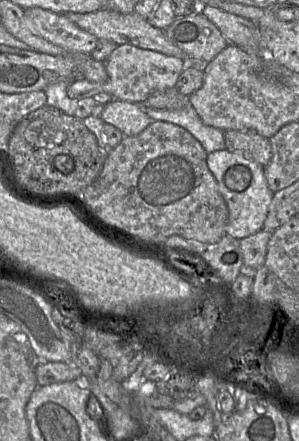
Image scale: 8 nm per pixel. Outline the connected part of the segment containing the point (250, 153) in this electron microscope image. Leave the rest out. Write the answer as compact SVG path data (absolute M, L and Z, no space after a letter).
M226 130L224 140L227 150L243 153L262 167L266 167L272 158L270 140L253 130Z

